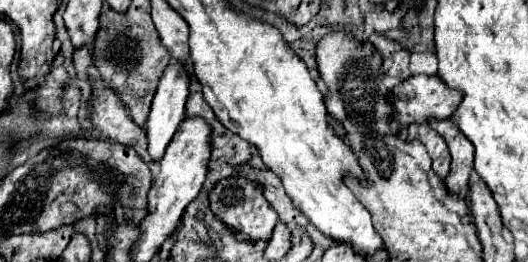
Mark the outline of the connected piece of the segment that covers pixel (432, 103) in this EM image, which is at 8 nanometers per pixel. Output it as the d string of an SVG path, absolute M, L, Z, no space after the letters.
M412 75L404 81L400 81L396 87L392 87L388 101L392 105L394 121L400 129L412 125L412 123L426 123L428 119L448 119L456 107L460 105L462 93L448 89L438 75Z

